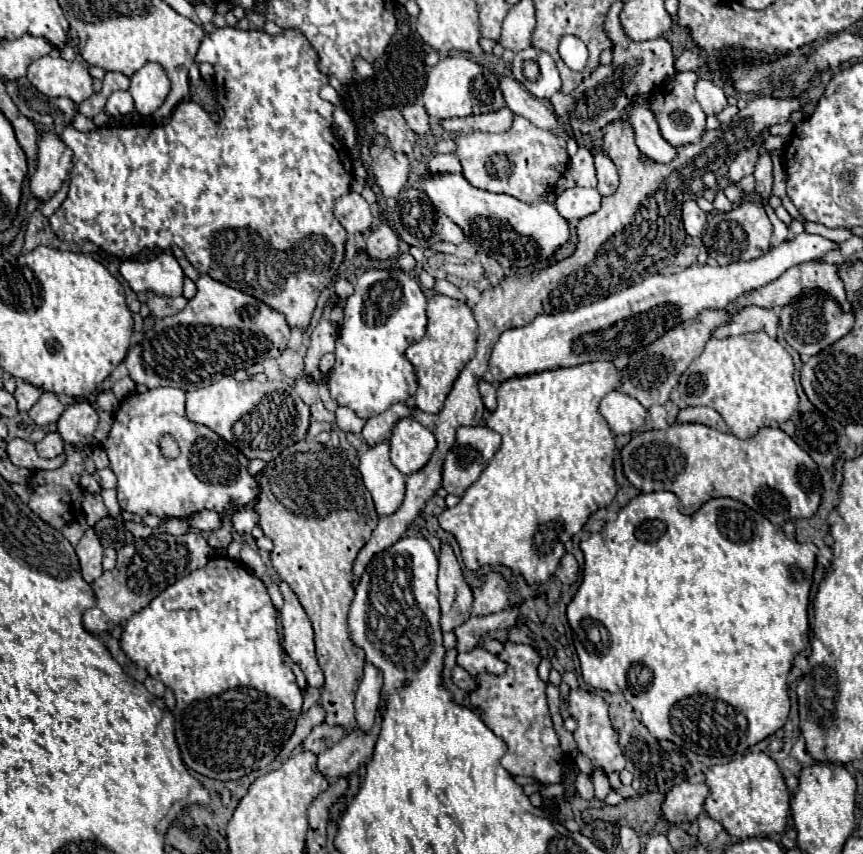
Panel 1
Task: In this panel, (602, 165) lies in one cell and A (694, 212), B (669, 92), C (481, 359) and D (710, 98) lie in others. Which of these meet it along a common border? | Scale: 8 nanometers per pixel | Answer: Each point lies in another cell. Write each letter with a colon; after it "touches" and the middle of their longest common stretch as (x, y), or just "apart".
A: apart
B: apart
C: touches (616, 171)
D: apart

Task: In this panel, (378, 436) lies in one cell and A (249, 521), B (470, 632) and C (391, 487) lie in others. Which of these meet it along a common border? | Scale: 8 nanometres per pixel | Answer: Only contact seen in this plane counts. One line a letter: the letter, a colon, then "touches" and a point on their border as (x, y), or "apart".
A: apart
B: apart
C: touches (376, 444)

